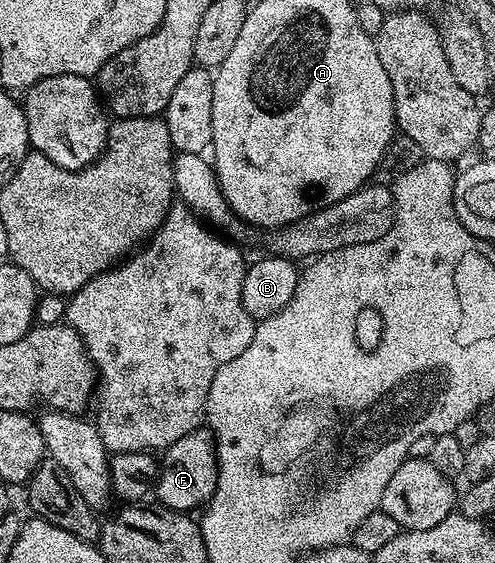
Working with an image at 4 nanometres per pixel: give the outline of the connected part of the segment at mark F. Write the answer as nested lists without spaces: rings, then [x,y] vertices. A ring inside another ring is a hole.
[[[206,426],[197,428],[193,433],[185,433],[181,441],[173,441],[161,455],[159,464],[159,478],[155,480],[153,495],[163,506],[184,513],[194,512],[194,507],[202,508],[211,500],[211,494],[215,492],[217,477],[219,476],[219,462],[215,456],[215,440]]]

